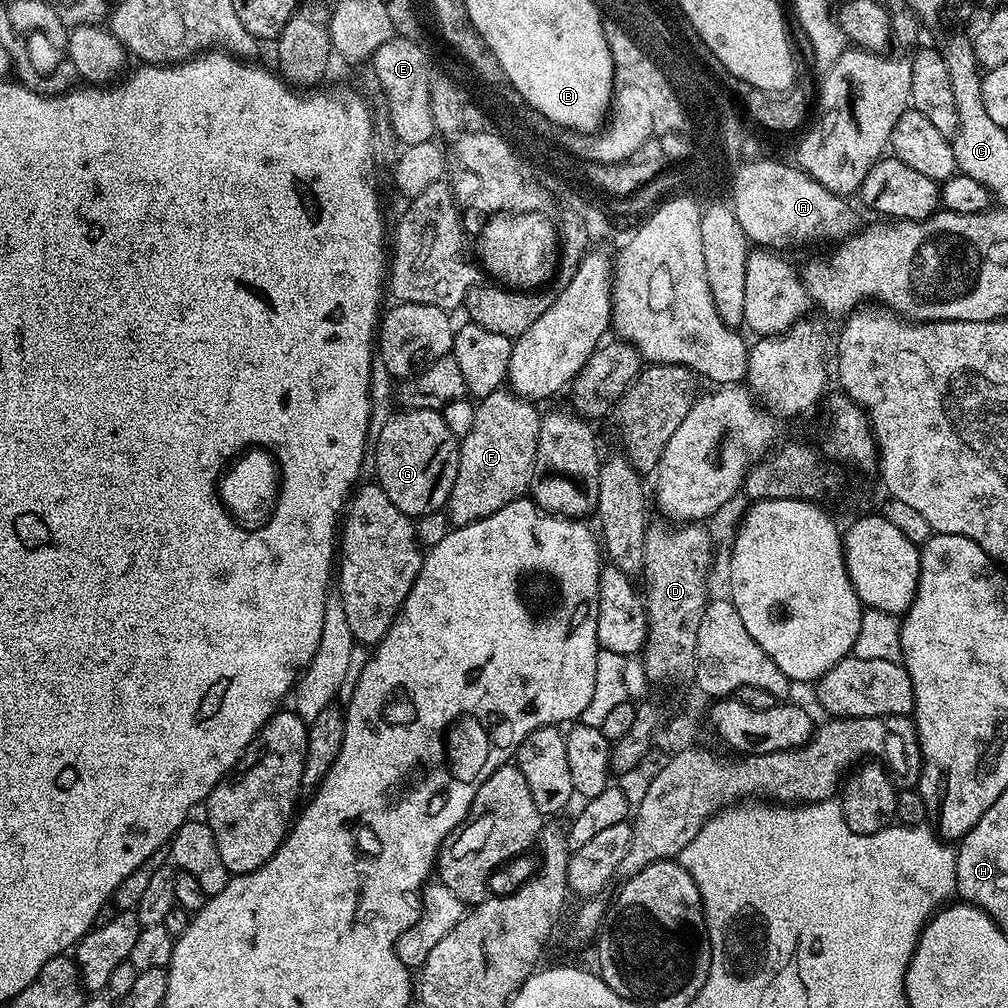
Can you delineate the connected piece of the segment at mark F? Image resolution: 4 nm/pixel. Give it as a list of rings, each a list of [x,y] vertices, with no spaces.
[[[507,387],[483,397],[476,404],[474,427],[460,440],[458,478],[446,505],[453,525],[473,524],[529,491],[534,479],[534,462],[540,437],[541,409]]]

